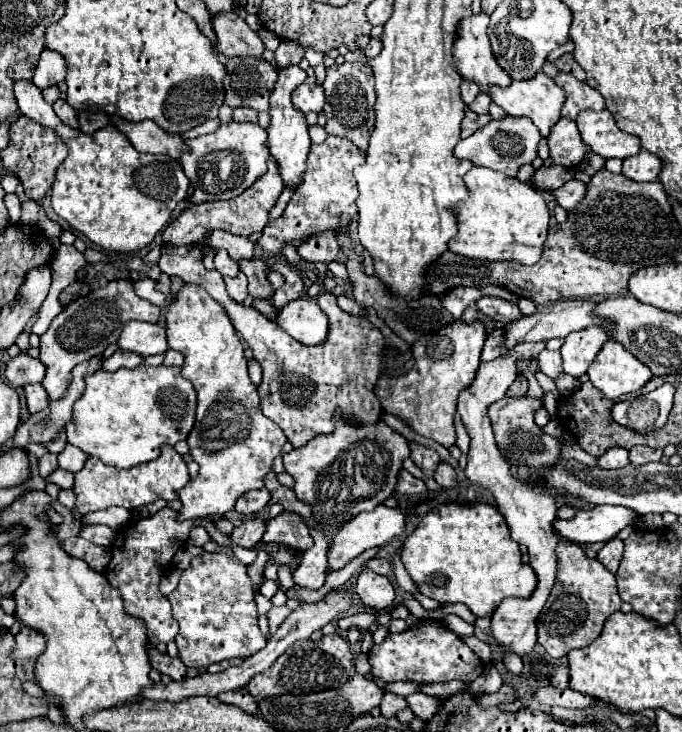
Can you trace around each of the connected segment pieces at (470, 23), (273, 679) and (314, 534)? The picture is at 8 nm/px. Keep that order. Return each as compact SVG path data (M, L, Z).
M478 13L466 17L460 25L460 33L454 41L454 61L462 79L476 83L480 93L490 93L490 85L508 87L512 81L504 69L494 61L490 39L486 35L488 15Z
M324 635L320 641L304 639L292 643L284 655L276 659L276 663L254 675L248 683L248 691L252 697L270 697L270 693L314 693L322 689L336 689L344 685L352 677L352 651L350 645L338 635Z
M310 527L310 537L314 539L314 545L302 553L300 567L292 573L294 583L308 589L318 589L324 585L326 579L326 551L328 551L328 539L326 533L318 527Z

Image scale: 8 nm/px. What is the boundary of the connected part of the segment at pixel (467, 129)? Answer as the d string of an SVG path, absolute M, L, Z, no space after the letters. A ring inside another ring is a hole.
M466 109L466 115L464 115L464 119L462 119L460 137L462 137L462 139L470 137L474 131L478 131L480 127L484 127L488 121L490 121L490 115L476 115L474 111Z

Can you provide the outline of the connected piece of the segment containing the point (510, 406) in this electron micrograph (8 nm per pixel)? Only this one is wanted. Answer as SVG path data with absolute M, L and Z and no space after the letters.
M504 397L502 401L496 401L494 405L490 405L490 411L488 411L490 421L492 421L492 429L494 429L494 437L496 437L500 451L506 453L506 457L518 457L520 461L526 461L536 471L542 465L552 463L560 455L560 441L542 433L542 429L536 427L536 423L534 423L534 411L540 407L542 407L540 399Z

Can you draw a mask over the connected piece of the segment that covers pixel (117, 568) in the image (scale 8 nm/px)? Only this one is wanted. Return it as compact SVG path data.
M170 507L160 509L156 515L140 519L134 525L118 531L112 543L112 561L106 567L106 579L118 589L124 609L128 615L138 617L146 625L146 635L152 645L170 643L178 635L178 621L172 617L170 601L158 593L158 583L162 579L162 563L170 563L178 547L182 547L188 539L188 531L194 527L192 521L176 521L176 511Z

